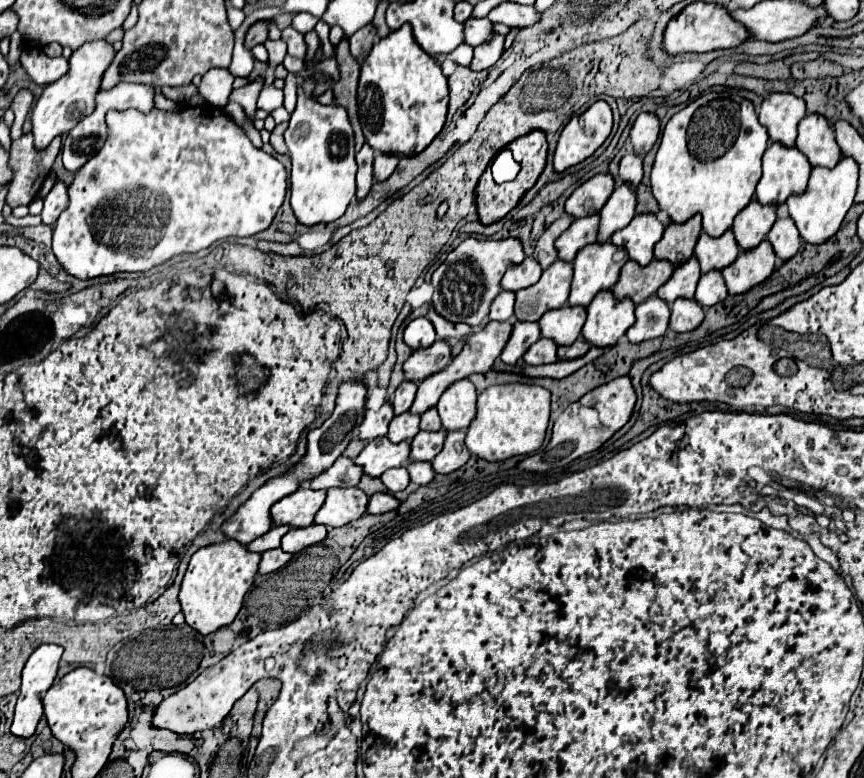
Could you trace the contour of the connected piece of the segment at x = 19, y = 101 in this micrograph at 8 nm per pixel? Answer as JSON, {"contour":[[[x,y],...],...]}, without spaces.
{"contour":[[[21,90],[21,92],[15,96],[13,104],[11,104],[11,108],[15,110],[15,120],[13,120],[13,124],[11,124],[11,140],[17,140],[17,138],[23,134],[21,128],[23,128],[23,122],[25,122],[25,118],[27,118],[31,106],[33,106],[33,94],[31,94],[29,90]]]}

